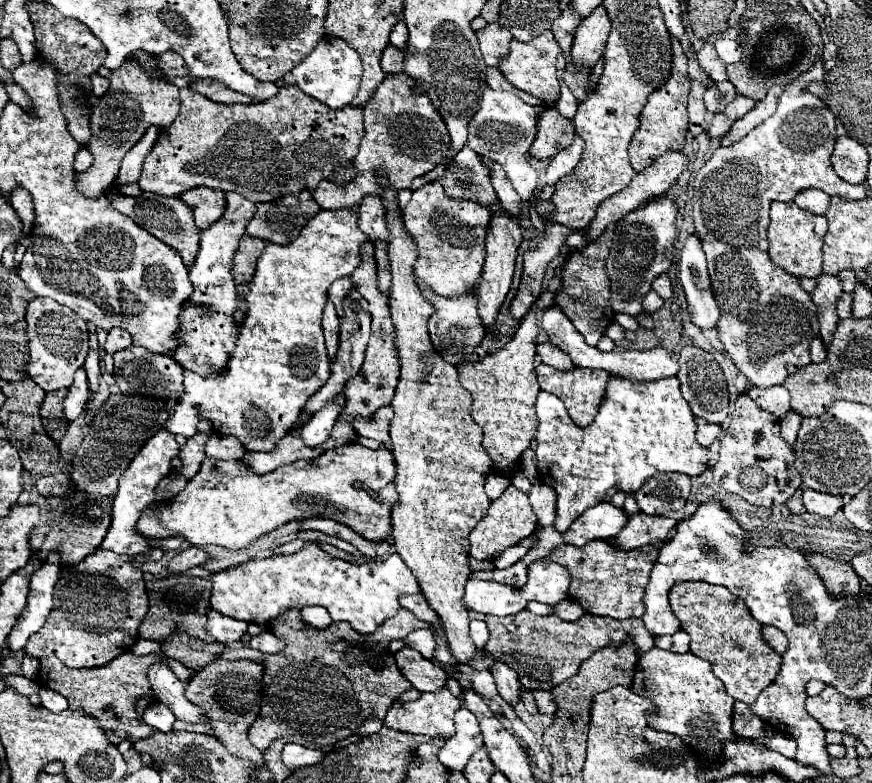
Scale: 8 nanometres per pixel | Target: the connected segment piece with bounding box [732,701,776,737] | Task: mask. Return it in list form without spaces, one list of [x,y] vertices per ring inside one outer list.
[[[734,701],[734,711],[732,711],[732,729],[738,737],[760,737],[762,731],[776,731],[770,725],[764,725],[756,715],[750,713],[746,703]]]

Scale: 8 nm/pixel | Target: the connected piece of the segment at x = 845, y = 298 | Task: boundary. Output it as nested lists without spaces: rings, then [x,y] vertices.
[[[842,293],[840,301],[838,301],[838,317],[840,319],[852,317],[852,295],[850,293]]]

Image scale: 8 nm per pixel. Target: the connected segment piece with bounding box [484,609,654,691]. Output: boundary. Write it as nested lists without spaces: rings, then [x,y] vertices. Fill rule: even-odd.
[[[524,609],[508,617],[486,615],[484,621],[490,631],[490,639],[484,645],[484,653],[490,655],[494,661],[508,663],[508,667],[512,667],[518,673],[520,685],[530,691],[536,691],[536,689],[550,691],[552,687],[576,675],[580,663],[586,661],[594,651],[608,645],[620,645],[628,637],[634,639],[636,655],[642,655],[644,651],[650,651],[654,647],[654,637],[648,633],[642,619],[636,619],[636,617],[618,621],[612,617],[598,617],[588,613],[582,619],[570,623],[570,621],[562,621],[556,615],[542,617]]]

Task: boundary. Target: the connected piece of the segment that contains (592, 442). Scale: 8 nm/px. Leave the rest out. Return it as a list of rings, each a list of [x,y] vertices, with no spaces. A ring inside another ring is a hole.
[[[610,375],[608,387],[606,387],[606,395],[604,395],[604,399],[602,399],[602,403],[600,403],[600,411],[598,411],[598,415],[594,417],[594,421],[592,421],[590,425],[586,425],[586,427],[578,427],[570,417],[566,417],[566,415],[564,415],[564,403],[562,403],[558,397],[554,397],[552,393],[546,393],[546,391],[540,391],[540,395],[538,395],[538,399],[536,399],[536,415],[538,415],[538,421],[540,421],[540,425],[538,425],[538,435],[536,435],[536,439],[538,439],[536,459],[538,459],[538,467],[540,467],[540,481],[542,481],[544,485],[550,485],[550,487],[556,491],[556,495],[558,495],[558,499],[556,499],[556,521],[554,521],[554,529],[560,531],[560,533],[564,533],[564,531],[570,527],[570,523],[576,521],[576,517],[578,517],[580,513],[584,513],[588,507],[594,507],[594,505],[598,505],[600,501],[604,501],[608,489],[618,489],[618,491],[624,491],[624,493],[632,495],[634,491],[638,491],[638,489],[644,485],[646,479],[650,479],[650,477],[656,475],[656,473],[676,471],[676,473],[686,473],[686,475],[690,475],[690,477],[696,477],[696,475],[704,473],[706,467],[708,467],[708,449],[702,447],[702,445],[696,441],[696,421],[694,421],[694,415],[692,415],[688,403],[684,401],[684,397],[682,397],[682,393],[680,393],[680,383],[678,383],[676,377],[656,379],[656,381],[630,381],[630,379],[624,379],[624,377]]]

